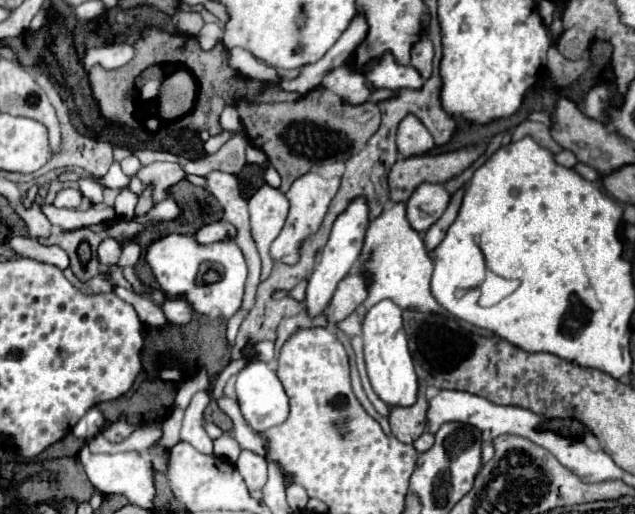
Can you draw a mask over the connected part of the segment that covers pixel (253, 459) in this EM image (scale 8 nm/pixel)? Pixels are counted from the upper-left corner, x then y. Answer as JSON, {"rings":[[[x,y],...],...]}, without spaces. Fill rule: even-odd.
{"rings":[[[242,451],[238,465],[242,467],[242,477],[250,491],[264,487],[268,479],[268,463],[262,455],[256,455],[252,451]]]}

